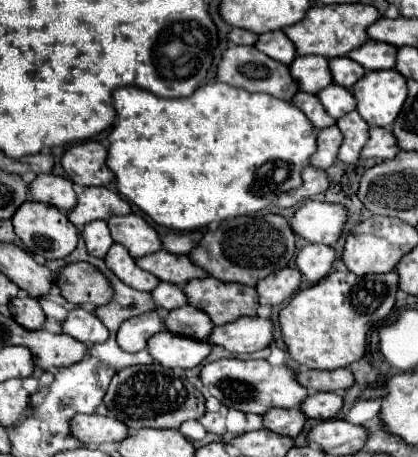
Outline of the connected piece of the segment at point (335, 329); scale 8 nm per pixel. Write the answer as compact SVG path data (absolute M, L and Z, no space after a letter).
M333 271L327 277L323 277L313 287L307 287L293 295L287 307L279 313L279 327L283 343L289 351L289 355L309 369L339 369L349 367L351 363L359 361L365 353L367 343L367 331L373 327L373 323L385 319L389 311L395 305L397 295L397 277L395 271L383 273L383 275L367 275L367 277L355 277L351 271Z

